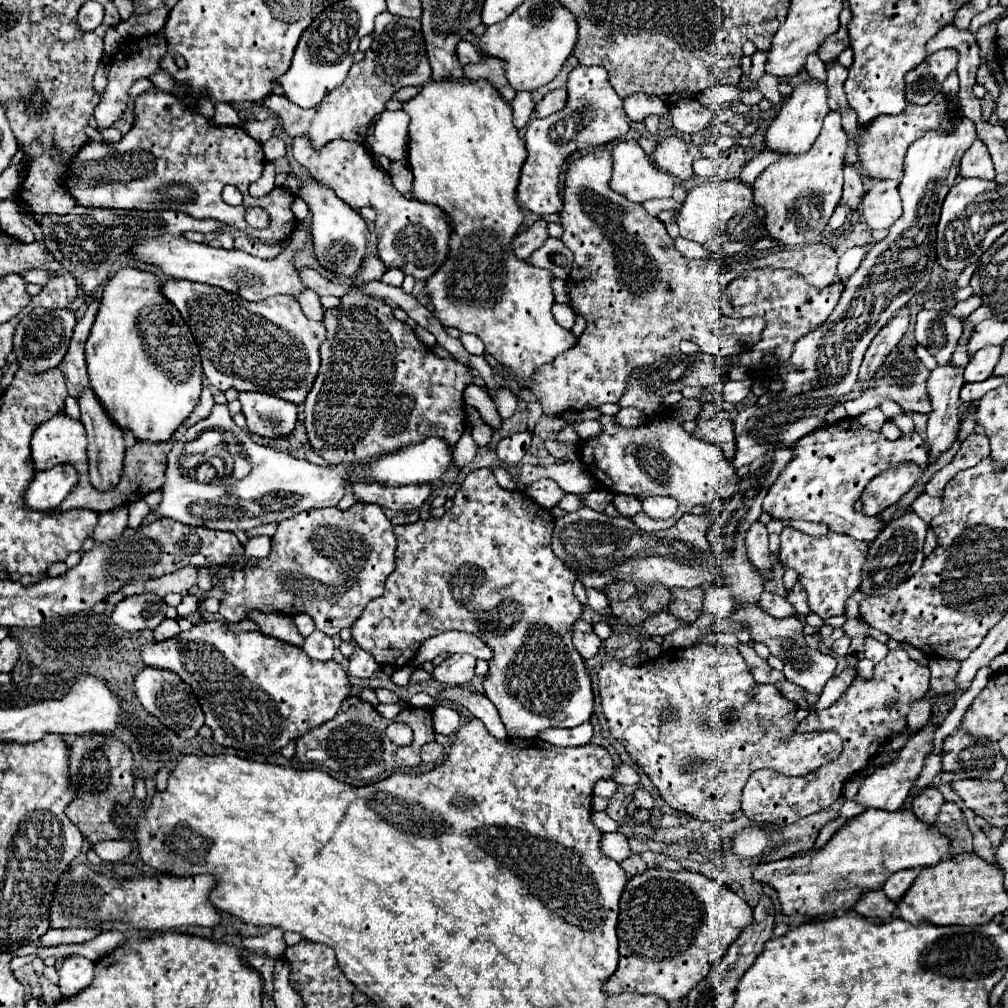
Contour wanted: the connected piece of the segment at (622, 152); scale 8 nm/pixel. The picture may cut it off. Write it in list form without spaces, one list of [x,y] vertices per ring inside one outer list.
[[[625,140],[619,142],[613,148],[613,176],[609,182],[609,188],[617,194],[623,194],[625,198],[629,198],[631,202],[645,202],[651,198],[671,198],[673,196],[673,186],[675,186],[675,178],[667,172],[661,172],[653,166],[653,162],[647,158],[647,154],[643,152],[643,148],[639,146],[637,140]]]

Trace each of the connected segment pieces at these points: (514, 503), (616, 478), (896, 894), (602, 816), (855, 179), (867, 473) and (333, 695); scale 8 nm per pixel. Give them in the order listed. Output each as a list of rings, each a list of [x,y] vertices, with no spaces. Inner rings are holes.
[[[481,468],[481,470],[471,472],[465,478],[465,482],[461,484],[457,496],[453,498],[453,508],[447,510],[443,518],[429,518],[429,520],[417,520],[413,524],[407,524],[407,526],[395,526],[395,536],[397,536],[395,570],[389,574],[389,578],[385,582],[383,596],[371,600],[365,606],[361,618],[353,624],[351,632],[353,632],[355,640],[357,640],[357,646],[361,650],[371,652],[379,664],[403,668],[403,666],[407,666],[413,660],[417,648],[421,646],[421,642],[425,638],[431,638],[431,636],[447,632],[447,630],[463,630],[463,632],[469,632],[469,634],[477,634],[493,650],[493,658],[489,662],[489,672],[483,678],[483,688],[485,688],[485,696],[499,710],[499,716],[501,716],[501,720],[503,720],[503,724],[505,724],[505,728],[509,732],[509,738],[535,738],[545,728],[575,728],[575,726],[587,722],[591,718],[591,714],[593,714],[591,680],[589,680],[589,674],[587,674],[587,668],[583,664],[581,654],[575,650],[575,646],[571,642],[573,624],[581,618],[583,606],[573,596],[573,582],[575,582],[573,572],[569,572],[565,562],[561,562],[561,558],[557,558],[553,554],[553,550],[551,550],[553,526],[555,526],[555,518],[545,508],[537,506],[531,498],[527,498],[527,494],[521,494],[517,490],[501,488],[497,484],[495,476],[491,474],[491,470]]]
[[[663,414],[635,428],[615,426],[613,416],[601,416],[599,422],[603,434],[591,440],[581,440],[581,462],[589,472],[613,494],[635,496],[639,500],[647,496],[671,496],[679,502],[679,510],[671,520],[665,520],[665,524],[639,524],[643,530],[667,530],[683,514],[691,512],[693,506],[733,496],[737,474],[731,462],[711,442],[687,434],[671,414]]]
[[[903,870],[903,872],[891,874],[883,886],[883,892],[897,904],[899,898],[905,896],[905,890],[909,890],[911,882],[915,880],[915,874],[917,874],[917,870]]]
[[[595,812],[593,822],[601,832],[617,832],[617,822],[611,820],[605,812]]]
[[[849,164],[843,166],[843,174],[845,174],[845,186],[843,186],[843,200],[841,202],[855,212],[859,208],[863,194],[865,194],[863,178],[861,178],[859,170],[855,166],[849,166]]]
[[[857,418],[842,419],[835,426],[815,430],[809,438],[801,438],[801,442],[797,442],[795,458],[787,464],[763,500],[763,512],[785,522],[795,518],[825,522],[833,532],[873,542],[885,524],[881,522],[879,526],[879,518],[855,512],[853,506],[877,474],[905,462],[915,462],[921,468],[929,462],[929,446],[925,446],[917,432],[903,434],[899,440],[887,440],[881,432],[861,428]]]
[[[199,622],[191,630],[181,632],[179,638],[151,642],[141,650],[141,658],[145,666],[171,670],[189,684],[203,708],[205,724],[213,730],[213,740],[217,744],[251,754],[267,756],[279,752],[291,740],[297,740],[309,730],[335,718],[343,698],[351,694],[347,674],[337,662],[311,660],[303,648],[269,638],[261,632],[231,632],[223,622]]]

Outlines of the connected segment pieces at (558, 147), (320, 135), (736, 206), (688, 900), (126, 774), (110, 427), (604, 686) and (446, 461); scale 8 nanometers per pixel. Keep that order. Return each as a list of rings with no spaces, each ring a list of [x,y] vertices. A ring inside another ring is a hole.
[[[597,66],[573,68],[567,88],[569,88],[569,100],[561,112],[551,114],[543,120],[535,118],[527,124],[525,146],[529,156],[521,170],[517,200],[523,210],[531,210],[541,216],[561,212],[563,202],[559,198],[557,184],[559,184],[561,166],[573,152],[591,146],[603,146],[611,140],[621,138],[629,130],[629,118],[623,110],[623,100],[611,88],[607,80],[607,72],[603,68]]]
[[[383,12],[375,20],[373,36],[375,36],[373,46],[365,52],[365,58],[351,66],[345,82],[329,96],[325,96],[317,108],[301,110],[285,96],[275,96],[275,94],[269,94],[263,100],[263,104],[281,118],[283,130],[287,132],[289,138],[305,136],[311,140],[315,150],[323,148],[327,142],[337,138],[365,144],[365,130],[369,128],[369,122],[379,112],[385,110],[387,102],[397,90],[405,86],[417,86],[429,82],[431,66],[427,62],[425,40],[421,34],[419,20],[397,18],[389,12]]]
[[[709,180],[705,184],[695,186],[677,216],[679,232],[683,238],[693,240],[701,244],[705,250],[723,254],[723,256],[733,256],[739,252],[749,250],[759,238],[765,236],[765,226],[763,226],[763,210],[757,210],[753,202],[753,190],[745,186],[741,180]]]
[[[649,868],[633,876],[619,904],[619,968],[607,980],[607,994],[655,994],[665,1002],[685,1000],[751,922],[753,910],[731,888],[697,872]]]
[[[83,734],[69,748],[69,782],[75,792],[75,800],[67,808],[67,818],[81,830],[89,844],[103,840],[125,838],[125,826],[113,816],[117,806],[125,806],[133,798],[133,754],[123,742],[101,734]]]
[[[85,388],[81,398],[79,398],[79,406],[81,406],[81,422],[85,426],[87,432],[87,456],[89,456],[89,482],[95,490],[113,490],[113,486],[117,486],[117,482],[121,480],[123,474],[123,458],[125,458],[125,442],[123,442],[123,432],[109,420],[107,412],[103,410],[103,406],[99,404],[99,400],[95,398],[91,388]]]
[[[697,644],[671,650],[639,666],[611,660],[599,670],[599,696],[611,734],[623,742],[629,756],[639,768],[643,768],[673,810],[709,822],[723,820],[741,810],[741,790],[755,770],[773,768],[787,776],[805,776],[835,760],[843,750],[837,732],[795,732],[799,724],[795,720],[797,706],[783,698],[773,684],[757,686],[755,698],[749,698],[747,694],[753,686],[755,680],[743,656],[733,646]],[[663,710],[673,710],[677,718],[663,720]]]
[[[427,438],[421,444],[401,448],[395,454],[383,456],[373,460],[369,466],[353,466],[351,470],[359,470],[363,476],[373,476],[381,482],[389,482],[389,486],[405,486],[405,484],[423,484],[423,482],[433,482],[445,474],[445,470],[453,462],[453,450],[441,440],[441,438]]]

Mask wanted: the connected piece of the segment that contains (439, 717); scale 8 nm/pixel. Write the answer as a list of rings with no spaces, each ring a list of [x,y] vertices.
[[[435,706],[433,708],[433,728],[437,734],[445,734],[445,736],[453,736],[461,724],[459,712],[447,706]]]

